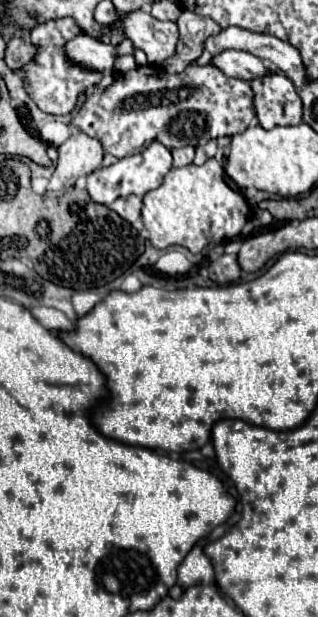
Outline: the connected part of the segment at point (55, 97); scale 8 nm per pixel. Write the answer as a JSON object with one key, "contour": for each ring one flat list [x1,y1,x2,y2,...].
{"contour":[[59,18,53,22,45,22,31,32,31,42,39,46,39,52,37,52,37,58,29,66,25,66,25,74,29,78,27,88,29,88,29,96,37,102,37,106,43,112,69,114,77,102,79,92,83,88,95,86,101,80,101,74,81,70,79,66,69,66,69,60,65,58,65,52,63,52,63,44,77,34,79,34,77,24,71,18]]}

